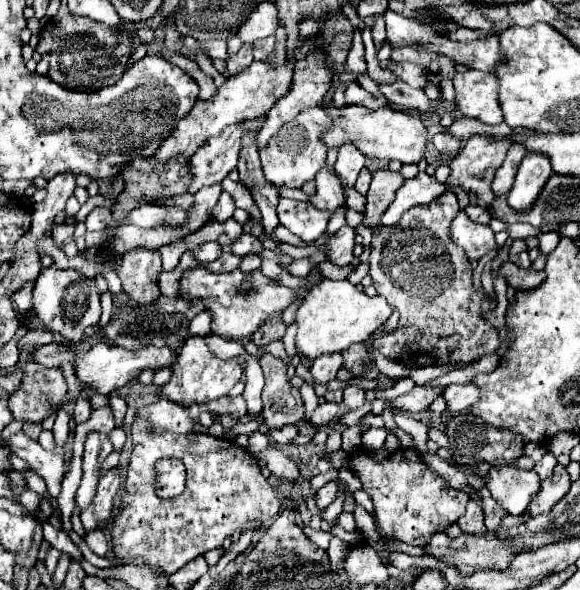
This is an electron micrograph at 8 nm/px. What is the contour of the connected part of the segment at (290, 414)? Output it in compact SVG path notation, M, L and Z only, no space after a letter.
M264 354L260 358L260 366L266 376L266 386L262 390L264 402L264 424L268 428L282 428L284 424L294 424L304 416L304 404L294 404L292 384L286 376L286 364L272 356Z

